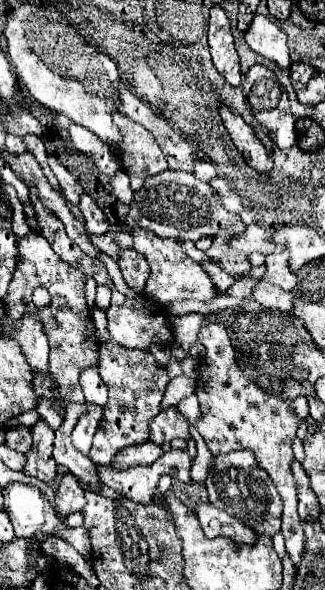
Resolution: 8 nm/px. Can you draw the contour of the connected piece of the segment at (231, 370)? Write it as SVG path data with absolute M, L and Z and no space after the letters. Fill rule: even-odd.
M228 323L204 325L198 333L198 339L204 343L206 353L200 359L196 385L196 395L202 409L202 415L196 421L196 429L212 453L230 453L240 449L254 451L258 465L266 469L284 501L282 535L286 539L286 551L290 559L294 565L298 565L304 553L304 531L296 511L298 491L290 465L294 461L292 441L296 437L298 423L308 417L308 399L274 397L274 393L266 393L266 389L254 381L254 373L246 373L246 365L238 365L238 329L232 331Z

